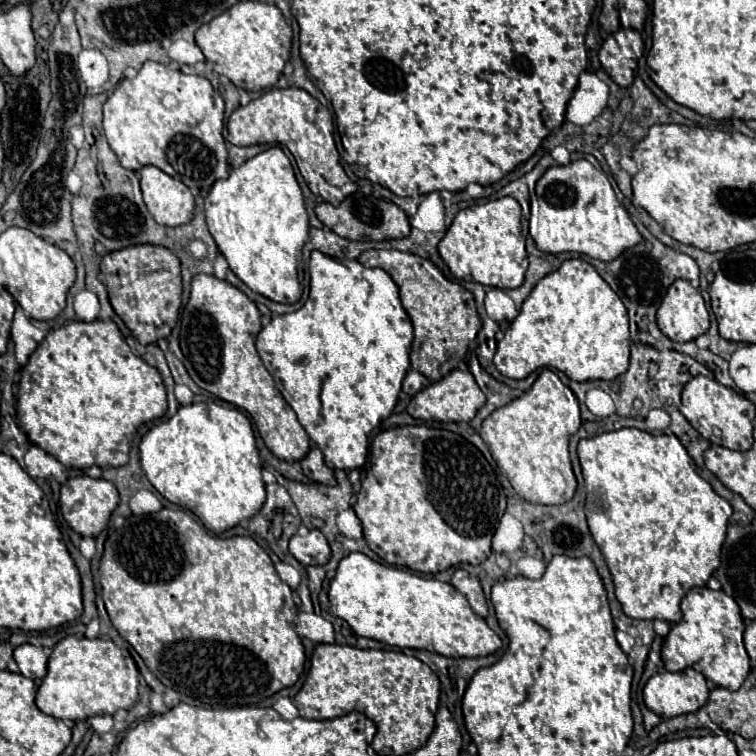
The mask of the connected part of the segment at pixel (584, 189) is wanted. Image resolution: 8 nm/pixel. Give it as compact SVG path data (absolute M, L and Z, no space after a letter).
M588 160L552 166L542 174L536 182L536 195L530 199L529 233L542 252L580 252L602 262L616 260L626 248L642 240L628 212L618 202L608 176Z

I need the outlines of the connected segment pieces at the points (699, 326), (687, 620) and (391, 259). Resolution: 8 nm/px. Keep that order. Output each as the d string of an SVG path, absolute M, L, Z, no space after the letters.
M676 280L668 288L656 320L662 334L674 342L696 340L696 336L704 334L710 326L704 298L688 280Z
M706 586L692 588L682 598L684 618L672 626L662 646L662 660L666 670L680 672L694 668L702 672L716 686L738 690L750 672L750 658L744 648L744 618L738 604L728 594L714 592Z
M366 250L358 256L358 262L362 266L378 266L386 270L400 286L402 306L414 326L414 344L410 352L412 368L422 372L432 382L438 382L442 376L456 370L468 346L476 340L476 334L482 328L472 292L448 280L434 262L416 254L398 250Z

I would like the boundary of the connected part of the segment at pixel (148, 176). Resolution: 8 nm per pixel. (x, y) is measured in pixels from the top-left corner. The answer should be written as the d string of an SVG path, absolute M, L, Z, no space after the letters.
M144 166L140 174L144 202L158 224L174 228L194 218L194 196L186 184L156 166Z

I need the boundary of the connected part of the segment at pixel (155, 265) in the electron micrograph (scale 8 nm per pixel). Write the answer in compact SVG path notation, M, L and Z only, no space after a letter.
M136 244L106 254L100 262L100 272L106 276L112 308L126 322L140 344L154 344L160 338L170 336L182 306L182 276L178 256L162 246Z

